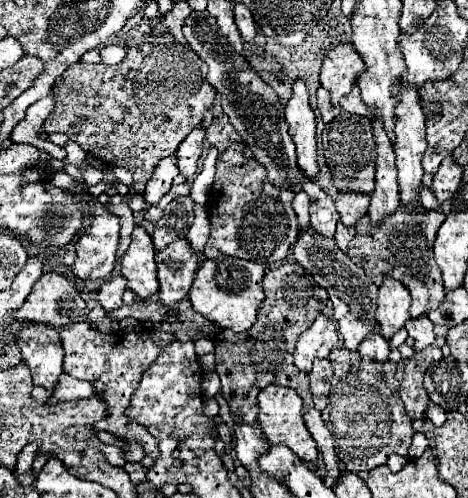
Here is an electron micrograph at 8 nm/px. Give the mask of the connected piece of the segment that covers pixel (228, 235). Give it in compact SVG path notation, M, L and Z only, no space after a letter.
M235 142L217 158L215 192L209 194L205 210L211 220L211 234L205 244L205 258L219 254L253 260L259 264L275 264L283 260L295 244L299 230L293 210L293 192L275 188L265 174L265 168L245 156L245 144Z

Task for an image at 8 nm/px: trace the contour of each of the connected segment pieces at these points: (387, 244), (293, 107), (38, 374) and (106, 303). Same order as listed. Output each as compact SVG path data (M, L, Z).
M401 206L379 228L371 228L369 218L365 216L355 226L357 234L351 240L349 258L357 266L361 266L367 278L377 286L383 284L385 278L399 280L411 292L411 298L413 298L409 314L427 316L429 312L433 312L433 308L439 308L441 302L445 300L441 272L433 260L433 242L435 242L435 234L439 226L443 224L443 220L445 220L443 212L423 208L423 212L417 214L417 212L405 212L405 208Z
M301 78L293 84L293 94L285 104L285 122L289 124L289 134L297 146L297 164L307 178L317 176L315 160L315 116L309 106L309 92Z
M29 324L17 334L23 360L31 370L33 384L55 388L63 374L63 348L59 332L47 324Z
M113 276L101 286L101 290L97 292L97 300L105 310L121 308L121 304L123 304L121 296L125 290L127 290L127 282L123 280L123 276Z

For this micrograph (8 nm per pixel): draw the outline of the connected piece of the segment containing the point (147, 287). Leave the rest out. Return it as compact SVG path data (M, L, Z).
M137 226L131 234L131 246L121 258L121 274L127 278L129 288L139 298L149 298L157 292L159 282L155 274L153 240L145 228Z

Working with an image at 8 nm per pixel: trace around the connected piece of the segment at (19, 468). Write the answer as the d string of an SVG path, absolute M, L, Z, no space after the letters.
M27 444L27 446L21 450L19 460L17 460L17 466L15 466L15 474L17 474L17 476L21 476L21 474L25 474L25 472L31 472L31 464L33 464L33 458L35 458L37 450L39 450L39 448L37 448L35 444Z

